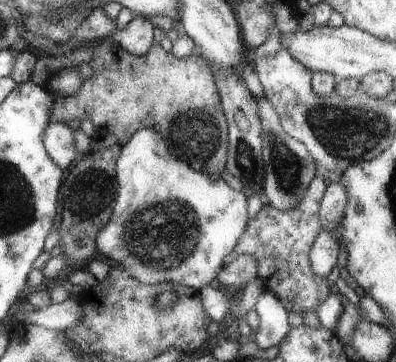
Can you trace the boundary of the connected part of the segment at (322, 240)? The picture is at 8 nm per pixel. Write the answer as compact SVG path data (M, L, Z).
M320 230L317 233L308 254L309 268L314 275L326 278L332 267L335 267L338 241L334 232Z

